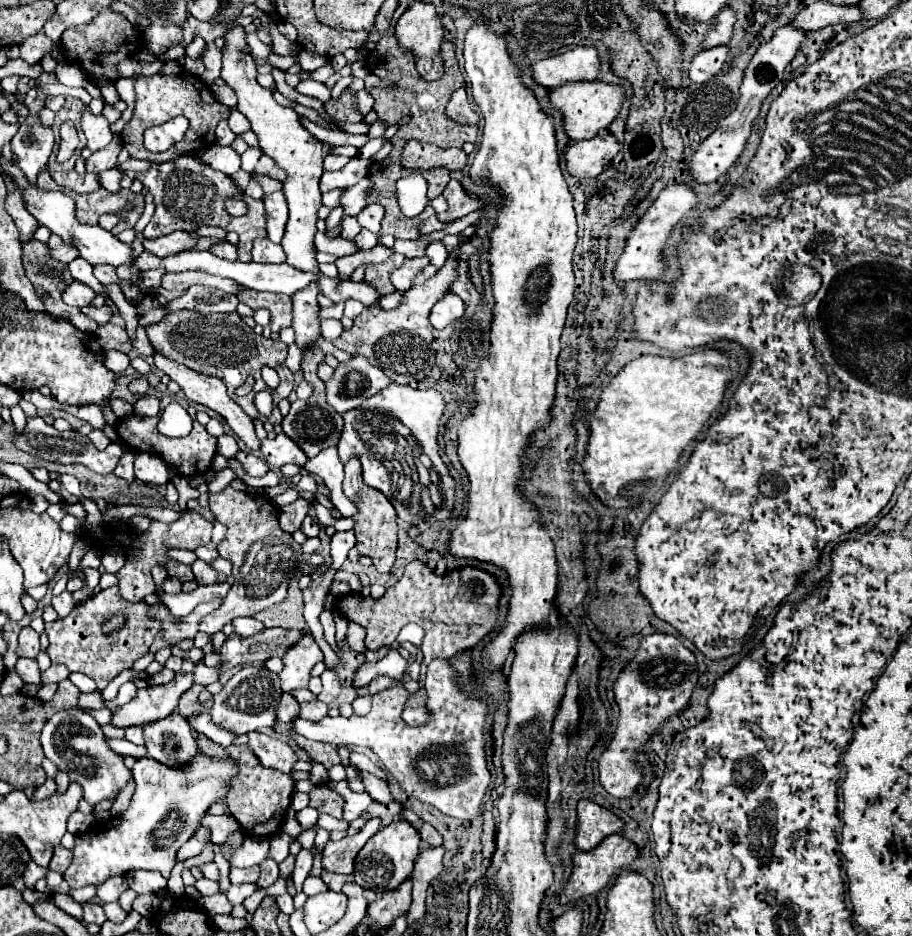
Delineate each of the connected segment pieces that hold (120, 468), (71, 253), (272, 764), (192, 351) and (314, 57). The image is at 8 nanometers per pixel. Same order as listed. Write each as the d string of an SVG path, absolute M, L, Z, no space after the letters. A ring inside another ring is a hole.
M125 453L125 455L119 459L119 465L117 465L117 469L115 469L115 475L121 477L121 479L127 479L127 481L129 481L129 475L133 475L133 463L131 463L129 453Z
M55 235L49 237L47 249L49 249L49 255L51 255L55 261L71 263L71 261L75 259L75 249L67 249L67 245L63 245L63 241L59 241L59 237L55 237Z
M249 733L247 735L249 749L259 759L263 767L277 769L283 773L291 773L291 765L297 761L297 755L293 749L275 735L263 735L263 733Z
M177 311L177 313L169 313L165 315L165 319L157 325L147 327L147 337L149 343L153 347L153 351L165 355L171 361L177 361L197 373L209 375L209 377L217 377L227 385L227 393L229 397L243 407L243 411L249 417L259 417L257 409L255 409L255 393L267 389L267 385L261 379L261 367L269 365L273 369L277 369L279 377L281 377L281 385L273 391L273 413L269 417L263 417L263 423L281 423L283 415L277 409L277 403L281 399L285 399L291 389L293 389L293 373L283 365L285 357L287 357L287 345L281 341L273 341L273 339L265 339L261 335L257 335L251 327L247 327L241 317L237 313L231 315L213 315L213 317L203 317L199 313L193 311ZM243 377L255 377L255 385L253 391L245 397L237 397L233 391L245 381Z
M301 51L299 53L299 65L301 65L301 71L315 71L317 67L323 67L327 65L327 59L325 57L319 57L317 53L307 53L307 51Z

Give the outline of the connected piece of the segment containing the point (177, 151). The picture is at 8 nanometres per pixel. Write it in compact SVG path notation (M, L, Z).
M181 73L178 75L151 75L151 77L139 77L135 81L135 93L137 93L137 103L135 103L135 111L131 121L127 123L127 127L121 131L121 141L123 147L129 151L129 155L133 159L145 159L151 163L163 163L159 153L151 153L143 149L143 131L155 125L161 125L177 115L183 115L189 119L189 129L183 137L183 141L179 145L175 145L173 149L167 151L167 161L177 159L185 153L191 151L199 151L201 147L211 147L215 143L215 127L221 119L229 117L229 109L219 103L207 85L203 85L203 81L191 73Z

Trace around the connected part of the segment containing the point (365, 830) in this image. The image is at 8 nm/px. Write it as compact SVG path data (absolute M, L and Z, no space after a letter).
M373 818L355 835L339 841L329 841L323 851L323 867L331 873L351 875L355 870L357 853L380 830L381 819Z

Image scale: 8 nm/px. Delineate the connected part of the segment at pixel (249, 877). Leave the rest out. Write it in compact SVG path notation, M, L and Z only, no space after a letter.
M259 865L249 867L249 869L231 867L231 873L229 873L229 881L231 881L233 885L237 885L237 883L255 883L257 877L259 877Z

